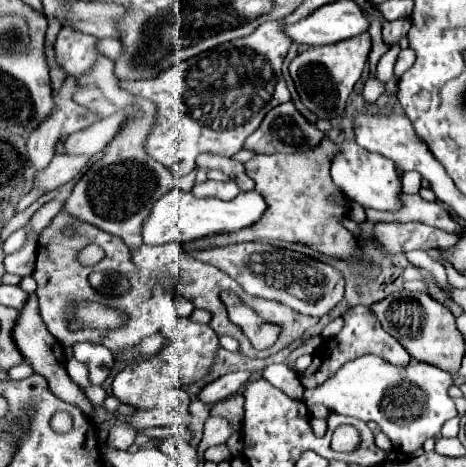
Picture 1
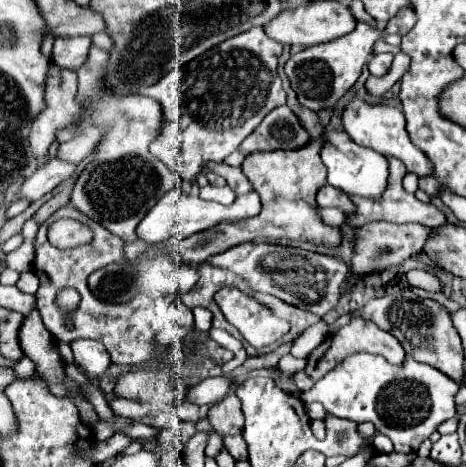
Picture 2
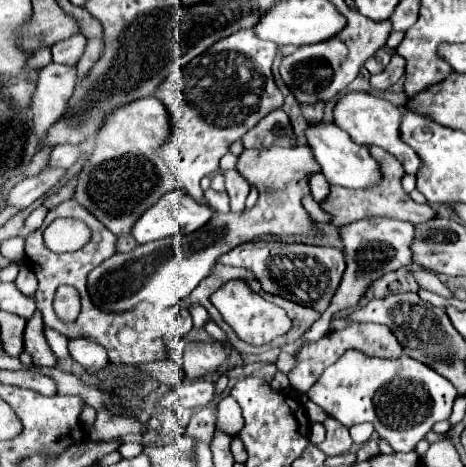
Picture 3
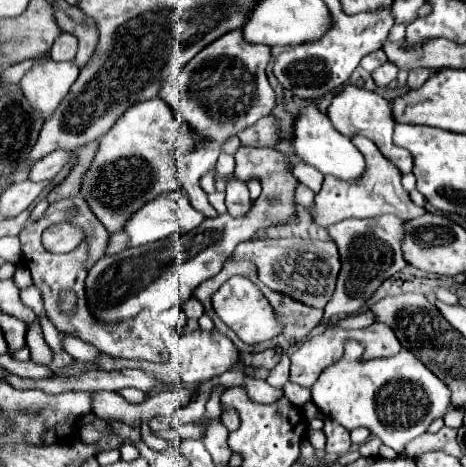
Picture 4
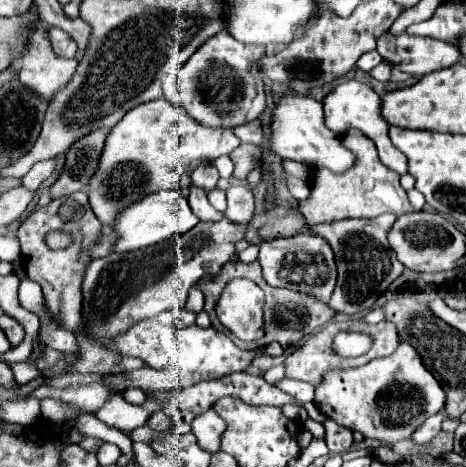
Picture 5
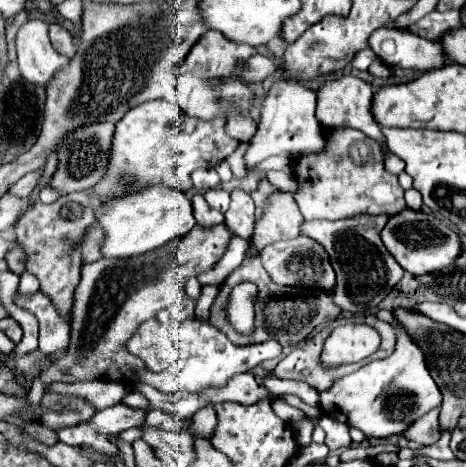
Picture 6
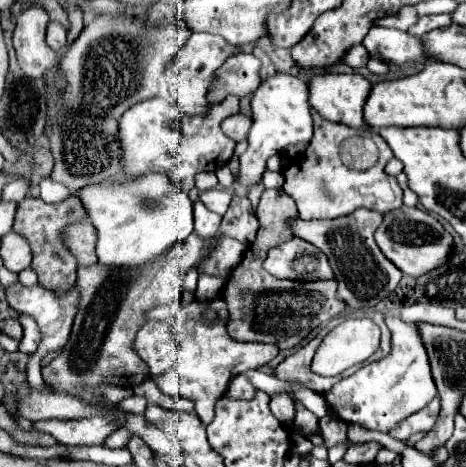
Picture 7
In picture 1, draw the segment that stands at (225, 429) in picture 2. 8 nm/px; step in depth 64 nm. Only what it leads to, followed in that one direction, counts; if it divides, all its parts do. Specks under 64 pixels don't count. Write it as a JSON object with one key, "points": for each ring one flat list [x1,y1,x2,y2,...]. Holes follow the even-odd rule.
{"points":[[234,394,230,396,228,400,222,400,218,404,214,404,210,410,210,416,218,416,218,418,226,418,234,432,240,432,242,428,242,420,244,420,244,410,242,410,242,396,240,394]]}

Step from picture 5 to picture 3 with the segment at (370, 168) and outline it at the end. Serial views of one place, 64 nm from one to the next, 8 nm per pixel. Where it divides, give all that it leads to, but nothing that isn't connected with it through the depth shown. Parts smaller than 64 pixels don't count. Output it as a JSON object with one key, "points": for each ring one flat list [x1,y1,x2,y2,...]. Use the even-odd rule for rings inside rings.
{"points":[[368,146,372,158,378,162,380,166,380,174,382,174,382,180,372,186,372,188,366,188,366,190,352,190,352,188,344,188,344,186,336,186,336,184,330,184,330,192,328,196,320,202,322,210,326,214,330,214,330,224,334,226,342,226,342,224,348,224,348,222,354,222,354,220,362,220,362,218,376,218,376,216,388,216,388,218,396,218,396,220,406,220,406,222,412,222,412,224,418,224,418,222,424,222,424,220,430,220,436,216,436,212,428,206,428,204,416,204,408,192,404,192,400,180,404,176,404,170,402,170,402,164,388,152,384,152,382,148,378,146]]}

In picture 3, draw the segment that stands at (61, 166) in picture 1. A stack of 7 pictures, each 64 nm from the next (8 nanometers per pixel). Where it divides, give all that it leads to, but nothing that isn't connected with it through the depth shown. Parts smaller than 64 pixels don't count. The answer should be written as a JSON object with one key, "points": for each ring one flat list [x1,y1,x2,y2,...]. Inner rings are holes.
{"points":[[56,168,56,170,46,170,38,176,32,176,32,178,26,178,22,182,18,182,6,196,4,200,4,206,16,206,20,210,28,208,34,200,38,200,40,196,44,196,62,176,64,176,64,168]]}

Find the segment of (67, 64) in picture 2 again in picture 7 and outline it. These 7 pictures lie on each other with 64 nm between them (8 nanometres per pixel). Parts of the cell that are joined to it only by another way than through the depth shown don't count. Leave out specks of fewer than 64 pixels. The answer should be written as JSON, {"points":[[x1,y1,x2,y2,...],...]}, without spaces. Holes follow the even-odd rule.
{"points":[[50,22,46,30,46,42,52,50,60,50,66,46,66,28,60,22]]}

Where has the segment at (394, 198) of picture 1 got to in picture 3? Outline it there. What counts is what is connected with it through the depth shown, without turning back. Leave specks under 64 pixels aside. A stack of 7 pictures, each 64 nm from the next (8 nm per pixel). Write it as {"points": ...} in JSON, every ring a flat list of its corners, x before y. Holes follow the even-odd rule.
{"points":[[324,120,318,124,310,124,304,136,306,136,306,146,310,146,316,162,322,168,322,174,330,184,338,184,346,188,368,188,372,184,378,184,380,180,378,164,368,154,368,148,352,142,350,136,344,130,340,130,336,124]]}

